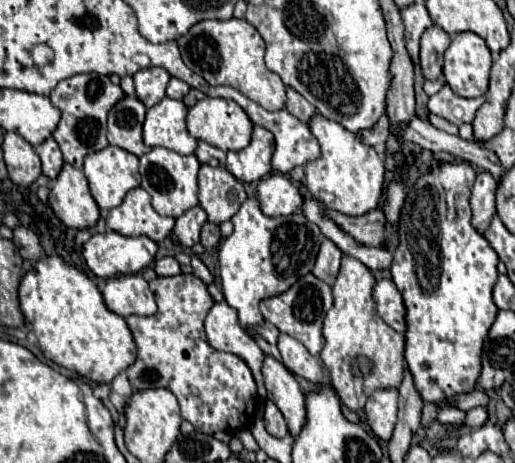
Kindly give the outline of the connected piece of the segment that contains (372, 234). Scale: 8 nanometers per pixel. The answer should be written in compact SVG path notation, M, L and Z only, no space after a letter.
M380 208L370 210L362 216L348 216L336 210L324 210L324 214L360 244L380 246L380 242L388 242L390 250L396 248L396 242L398 242L396 228L384 230L384 214L380 214Z

